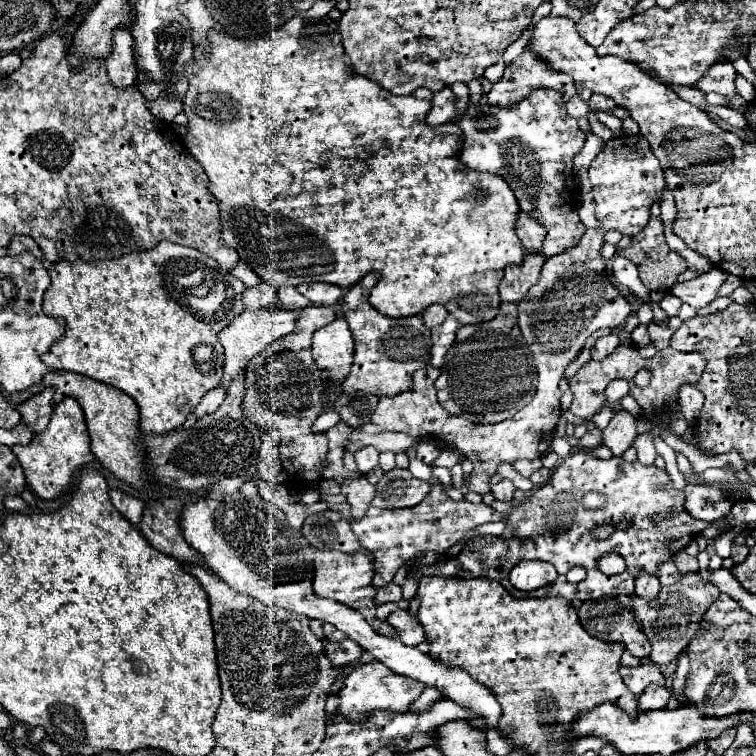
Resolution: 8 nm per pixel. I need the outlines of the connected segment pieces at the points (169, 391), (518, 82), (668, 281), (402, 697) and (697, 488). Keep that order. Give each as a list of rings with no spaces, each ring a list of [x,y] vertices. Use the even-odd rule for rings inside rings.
[[[163,240],[151,250],[135,250],[113,260],[59,260],[47,264],[47,268],[51,286],[45,292],[43,310],[53,318],[63,318],[67,328],[63,340],[41,356],[41,360],[49,370],[77,372],[129,394],[141,408],[139,424],[143,434],[165,434],[179,428],[203,394],[219,384],[223,346],[217,334],[243,314],[245,286],[229,270],[223,270],[217,260],[195,248]]]
[[[527,46],[527,48],[517,56],[517,60],[511,62],[511,64],[505,68],[503,78],[501,78],[497,84],[493,84],[493,88],[491,88],[491,92],[487,94],[487,98],[489,98],[489,102],[491,102],[493,106],[499,106],[499,108],[513,108],[515,104],[519,104],[523,98],[527,98],[527,96],[535,90],[535,84],[543,84],[543,86],[539,86],[539,88],[559,90],[559,92],[563,94],[563,98],[561,98],[563,106],[565,106],[565,102],[569,102],[569,100],[579,92],[577,86],[575,86],[575,82],[573,82],[573,78],[571,78],[569,74],[559,72],[559,70],[553,70],[545,60],[541,60],[541,58],[531,50],[531,46]]]
[[[651,216],[643,232],[635,234],[631,244],[619,254],[639,266],[641,282],[649,290],[671,288],[677,282],[677,276],[687,270],[685,260],[677,252],[671,252],[669,258],[669,248],[663,238],[663,222],[659,216]],[[667,262],[671,264],[671,276],[657,276],[659,272],[667,270]]]
[[[377,660],[369,664],[357,666],[345,680],[343,688],[339,690],[339,708],[337,712],[347,718],[353,724],[361,724],[367,720],[367,716],[373,710],[389,710],[389,712],[407,712],[409,704],[417,700],[425,686],[419,684],[417,680],[407,680],[407,676],[399,676],[391,672],[387,666],[379,664]]]
[[[687,484],[685,486],[685,510],[699,520],[715,522],[731,510],[733,502],[725,490],[707,484]]]

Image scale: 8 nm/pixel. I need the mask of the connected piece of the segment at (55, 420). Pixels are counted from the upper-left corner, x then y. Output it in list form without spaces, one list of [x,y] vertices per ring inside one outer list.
[[[65,398],[55,406],[55,412],[45,432],[35,434],[27,446],[13,446],[11,450],[15,452],[17,460],[23,466],[27,484],[35,490],[37,496],[45,500],[57,498],[71,482],[73,472],[95,458],[89,448],[89,434],[87,434],[83,410],[75,398]]]

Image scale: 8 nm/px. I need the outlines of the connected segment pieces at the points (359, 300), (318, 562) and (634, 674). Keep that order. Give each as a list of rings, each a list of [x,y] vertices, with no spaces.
[[[379,272],[369,274],[373,274],[373,278],[359,280],[359,284],[353,284],[343,298],[343,316],[355,338],[355,362],[341,388],[346,394],[363,391],[375,396],[395,396],[407,392],[413,384],[413,372],[427,366],[431,358],[431,330],[423,324],[421,316],[395,320],[375,312],[367,296],[371,286],[377,282]]]
[[[365,548],[357,550],[355,554],[335,552],[335,550],[315,550],[315,570],[313,570],[313,592],[321,598],[329,598],[341,604],[347,604],[355,610],[373,610],[375,608],[375,594],[377,590],[371,586],[371,578],[375,572],[375,562],[371,552]]]
[[[639,664],[639,666],[620,666],[619,674],[625,682],[625,686],[633,694],[641,694],[649,684],[667,684],[667,680],[661,676],[659,668],[655,664]]]

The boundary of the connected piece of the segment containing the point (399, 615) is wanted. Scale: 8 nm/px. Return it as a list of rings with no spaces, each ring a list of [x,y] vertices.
[[[399,608],[397,612],[391,612],[389,618],[387,618],[387,622],[389,622],[393,628],[399,630],[397,636],[399,636],[399,640],[401,640],[403,644],[407,644],[407,646],[417,646],[419,642],[425,640],[425,632],[423,632],[421,624],[419,624],[417,620],[413,620],[413,618],[407,614],[407,610],[403,610],[403,608]]]

